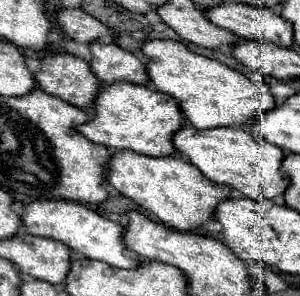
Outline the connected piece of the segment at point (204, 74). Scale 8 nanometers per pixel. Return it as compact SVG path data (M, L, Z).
M154 39L142 47L142 53L148 57L146 69L156 89L172 95L196 129L252 125L260 113L268 113L276 107L272 91L264 81L252 81L220 61L190 51L180 41Z

